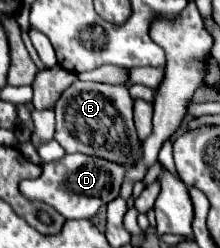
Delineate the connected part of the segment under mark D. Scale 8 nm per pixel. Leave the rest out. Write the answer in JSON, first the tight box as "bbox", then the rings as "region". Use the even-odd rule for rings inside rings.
{"bbox":[20,153,124,219],"region":[[[74,153],[64,155],[60,161],[44,165],[42,175],[38,179],[22,181],[20,193],[28,201],[42,201],[54,207],[66,219],[92,219],[102,205],[118,197],[122,179],[124,179],[124,167],[118,167],[98,157]]]}

